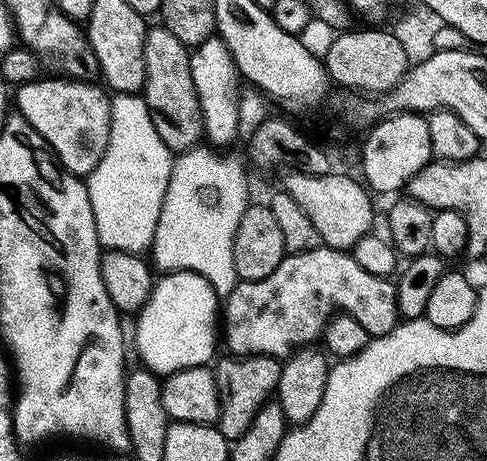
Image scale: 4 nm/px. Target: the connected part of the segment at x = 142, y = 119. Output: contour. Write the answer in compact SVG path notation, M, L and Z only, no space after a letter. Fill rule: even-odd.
M116 94L111 97L110 103L112 121L108 149L106 154L102 154L102 160L98 162L96 169L86 177L90 206L94 210L96 233L100 235L100 243L105 249L117 248L123 252L140 254L152 247L154 230L158 226L158 214L162 210L166 186L170 182L174 156L164 145L162 138L158 138L152 121L152 111L148 109L148 102L143 95Z

